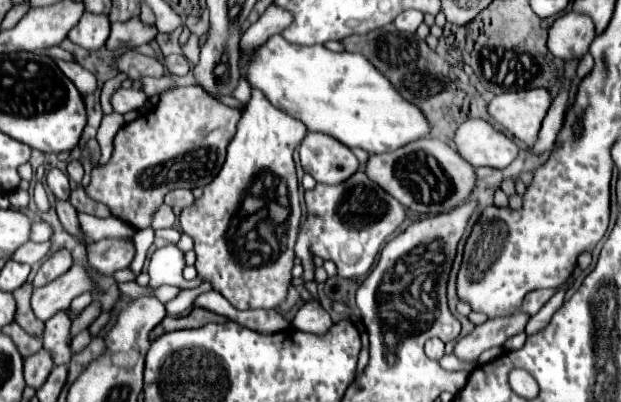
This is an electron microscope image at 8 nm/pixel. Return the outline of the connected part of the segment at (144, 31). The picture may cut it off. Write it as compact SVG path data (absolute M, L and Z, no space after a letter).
M134 17L124 23L112 23L112 33L108 37L106 47L110 51L124 51L124 49L134 49L142 43L150 43L156 37L158 29L144 25L140 17Z

